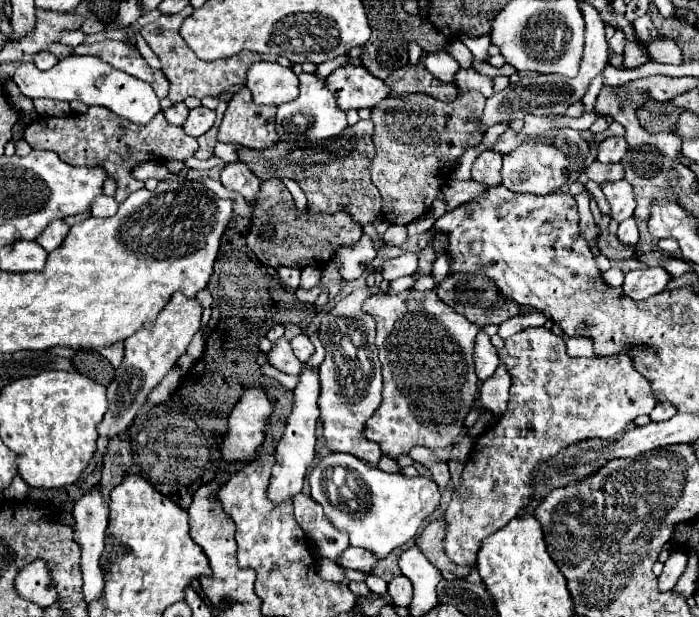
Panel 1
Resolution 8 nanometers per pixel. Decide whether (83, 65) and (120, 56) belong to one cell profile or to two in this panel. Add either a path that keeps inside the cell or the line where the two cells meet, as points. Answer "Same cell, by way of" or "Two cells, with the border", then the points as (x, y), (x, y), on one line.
Two cells, with the border (73, 54), (78, 56), (97, 56), (104, 60), (104, 62), (114, 66), (114, 68), (119, 68), (138, 78)

